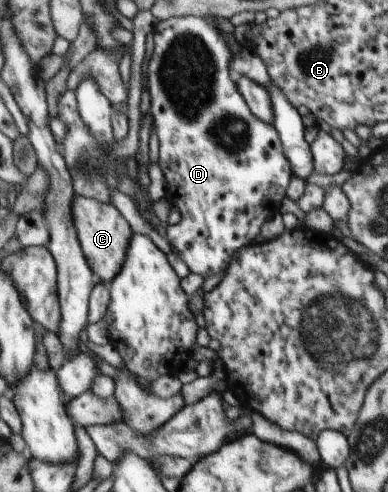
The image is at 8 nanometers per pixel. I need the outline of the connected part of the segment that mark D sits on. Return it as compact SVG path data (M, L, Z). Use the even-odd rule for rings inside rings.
M185 16L160 20L154 31L154 53L148 66L148 92L150 92L150 115L154 119L154 128L159 140L159 159L158 163L166 182L169 184L167 197L172 206L180 210L181 220L176 225L167 225L166 234L168 241L178 251L176 255L187 265L190 273L194 273L204 279L224 272L230 264L230 259L238 249L252 244L252 240L260 234L262 225L265 224L275 214L279 214L281 200L286 196L286 187L290 183L293 172L290 163L286 161L282 153L282 143L276 133L276 129L270 123L261 121L252 114L246 105L246 101L236 89L234 75L231 72L231 61L233 52L230 50L227 40L215 24L214 16Z

